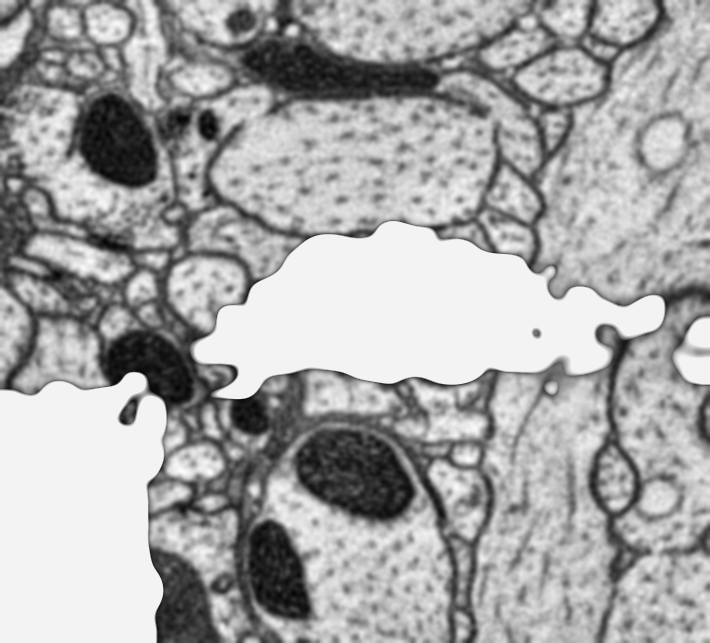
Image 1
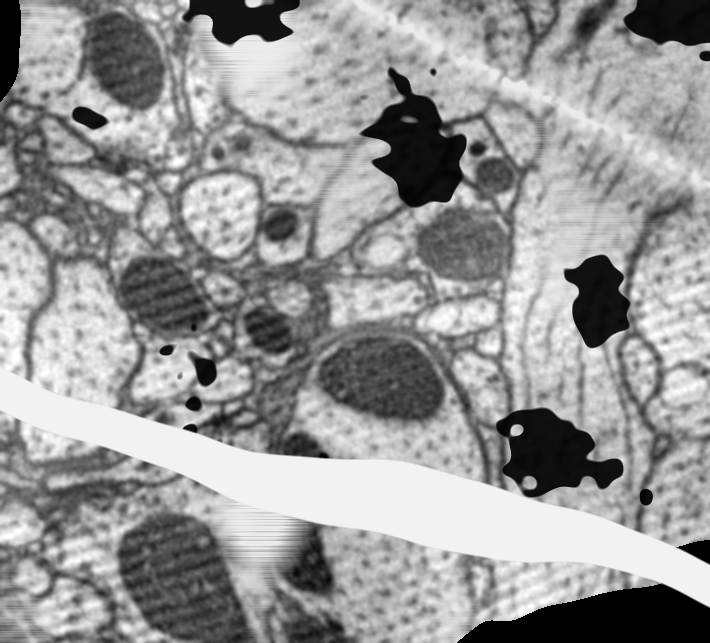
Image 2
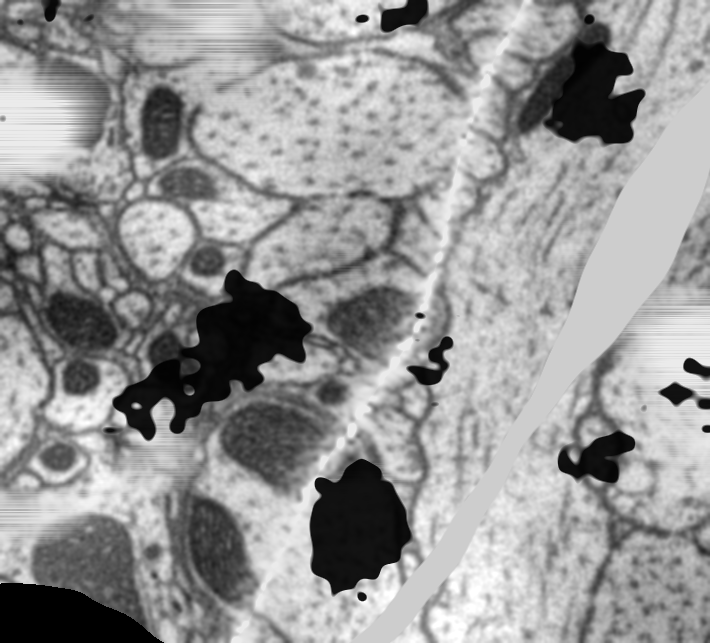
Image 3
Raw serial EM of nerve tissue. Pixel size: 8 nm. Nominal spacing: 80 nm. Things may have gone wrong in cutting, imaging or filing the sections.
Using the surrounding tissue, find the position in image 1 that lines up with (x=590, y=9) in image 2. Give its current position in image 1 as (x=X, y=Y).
(x=611, y=119)

